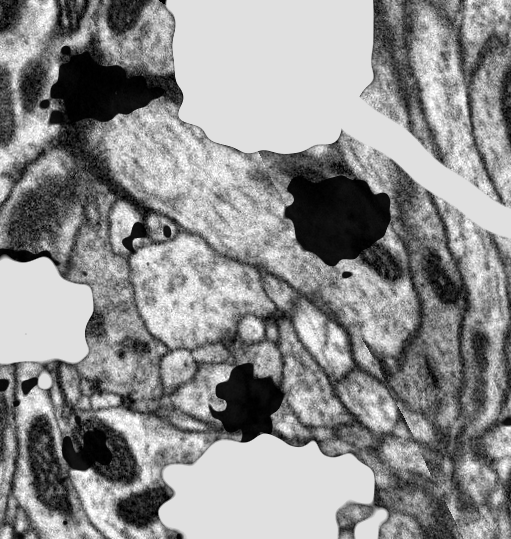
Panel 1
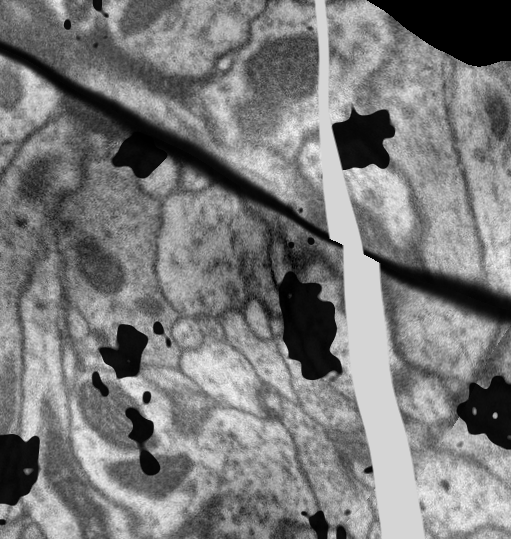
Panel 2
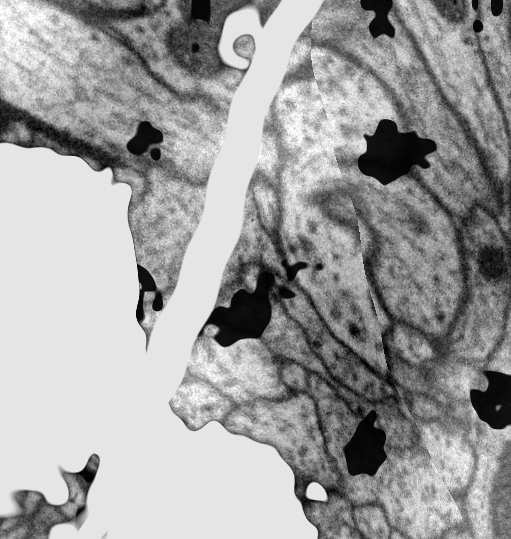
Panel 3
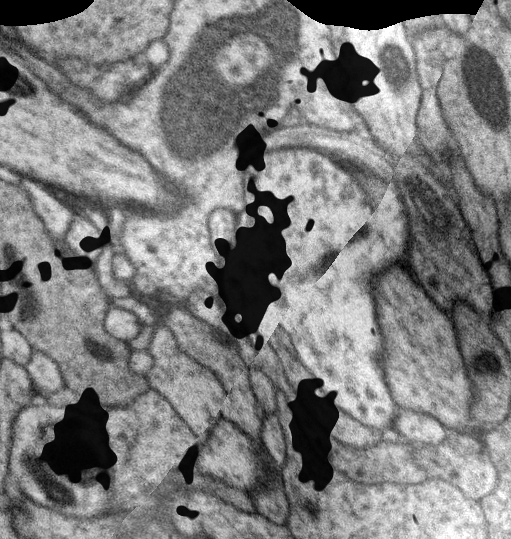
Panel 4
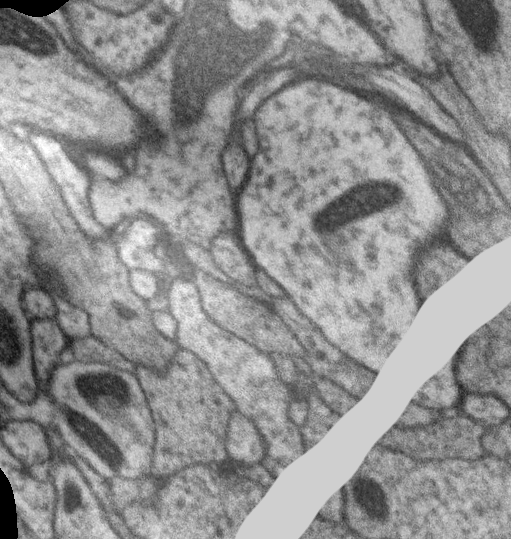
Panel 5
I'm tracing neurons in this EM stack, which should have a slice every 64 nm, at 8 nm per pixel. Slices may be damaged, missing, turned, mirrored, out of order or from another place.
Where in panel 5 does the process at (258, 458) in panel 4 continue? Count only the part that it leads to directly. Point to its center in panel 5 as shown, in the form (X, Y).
(245, 446)

